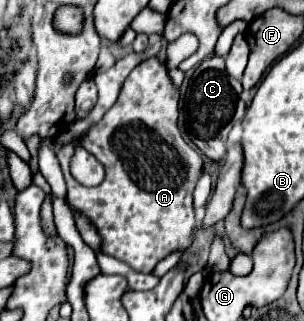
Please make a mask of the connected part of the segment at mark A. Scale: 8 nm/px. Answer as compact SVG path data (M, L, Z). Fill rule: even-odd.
M146 59L124 81L116 103L94 123L76 143L62 145L58 149L58 161L68 185L66 201L82 211L98 227L104 239L104 253L128 263L138 273L150 273L164 257L174 249L188 249L196 231L196 217L192 207L192 191L198 175L202 175L202 157L188 147L178 129L178 89L168 77L168 69L158 59ZM82 145L106 167L106 179L98 187L80 185L70 171L66 171L76 147Z

